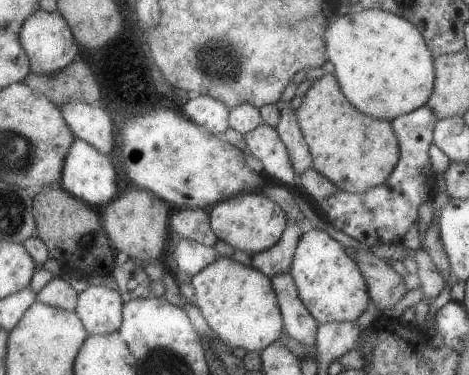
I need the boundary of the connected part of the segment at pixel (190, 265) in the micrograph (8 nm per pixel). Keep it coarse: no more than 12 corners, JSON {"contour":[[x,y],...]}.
{"contour":[[179,238],[172,256],[192,277],[221,255],[215,247]]}

